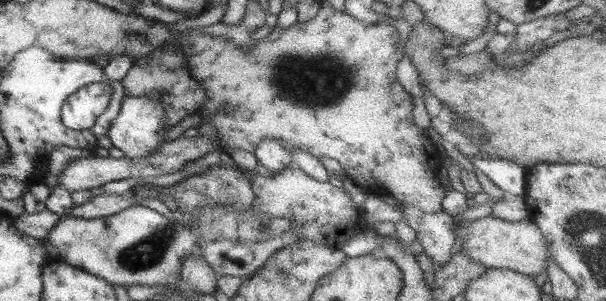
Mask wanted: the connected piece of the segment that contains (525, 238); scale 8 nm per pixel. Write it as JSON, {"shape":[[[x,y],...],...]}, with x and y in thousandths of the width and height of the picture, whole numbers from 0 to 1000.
{"shape":[[[805,714],[766,751],[772,751],[772,774],[759,814],[759,834],[766,834],[777,867],[790,870],[805,894],[838,894],[873,917],[899,904],[901,857],[908,837],[896,777],[873,718],[842,738]]]}

